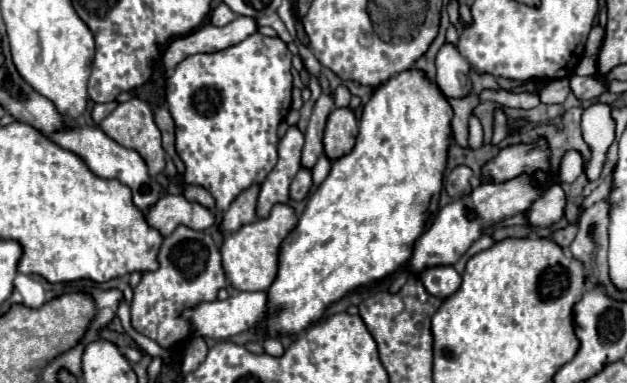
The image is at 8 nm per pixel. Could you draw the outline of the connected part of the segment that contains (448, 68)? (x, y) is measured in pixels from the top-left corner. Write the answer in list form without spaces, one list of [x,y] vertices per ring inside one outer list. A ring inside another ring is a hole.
[[[445,44],[437,54],[437,76],[435,82],[447,98],[463,98],[473,90],[469,78],[469,64],[461,58],[459,50],[453,44]]]

